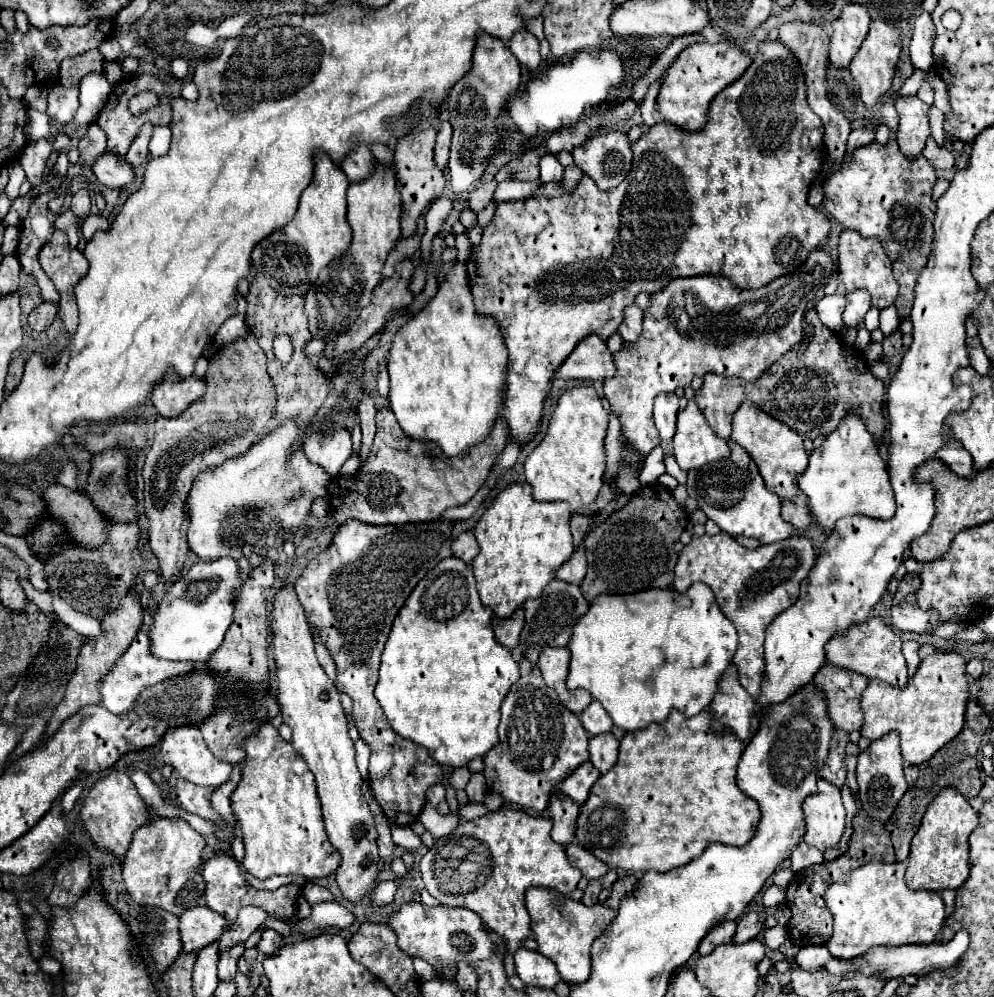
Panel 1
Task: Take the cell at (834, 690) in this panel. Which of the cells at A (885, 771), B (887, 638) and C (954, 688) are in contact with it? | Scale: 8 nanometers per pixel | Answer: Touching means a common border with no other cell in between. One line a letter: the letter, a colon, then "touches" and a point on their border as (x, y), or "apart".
A: apart
B: touches (848, 669)
C: touches (860, 704)

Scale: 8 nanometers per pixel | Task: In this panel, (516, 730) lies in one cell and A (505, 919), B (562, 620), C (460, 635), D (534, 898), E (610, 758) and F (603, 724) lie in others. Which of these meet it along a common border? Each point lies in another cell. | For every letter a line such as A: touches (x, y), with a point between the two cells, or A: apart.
A: touches (518, 807)
B: touches (528, 659)
C: touches (500, 708)
D: apart
E: touches (588, 748)
F: touches (583, 726)

